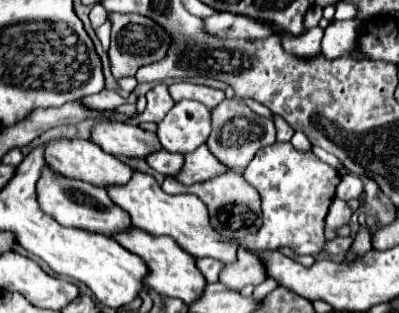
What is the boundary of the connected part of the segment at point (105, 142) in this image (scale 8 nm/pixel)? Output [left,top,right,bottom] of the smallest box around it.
[92,124,162,158]

